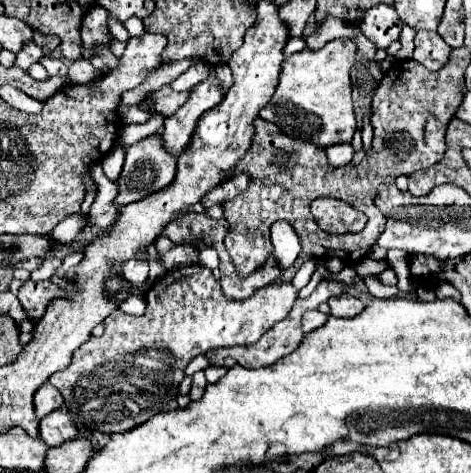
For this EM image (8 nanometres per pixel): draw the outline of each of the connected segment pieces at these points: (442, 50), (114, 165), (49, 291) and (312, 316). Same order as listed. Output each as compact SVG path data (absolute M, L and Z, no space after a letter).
M429 30L417 32L413 60L421 62L427 70L439 70L441 66L445 66L449 52L451 48L443 42L443 38L439 38L437 32L429 32Z
M115 146L115 148L101 160L103 172L105 172L105 176L107 176L111 182L117 182L117 180L119 180L119 174L121 174L121 168L123 168L123 160L125 160L125 148L123 148L123 146Z
M27 280L17 294L17 298L19 298L19 302L21 302L21 306L23 306L23 310L31 322L41 320L45 314L45 308L53 300L63 298L63 296L67 298L69 294L59 282L55 284L55 280L43 280L43 282Z
M309 310L309 312L303 314L303 332L309 334L309 332L313 332L315 328L323 326L325 322L327 322L327 314L323 314L323 312L319 312L319 310Z

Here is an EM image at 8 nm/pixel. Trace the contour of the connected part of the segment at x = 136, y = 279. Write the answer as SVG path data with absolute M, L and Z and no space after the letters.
M127 260L123 264L123 276L127 276L127 280L139 288L143 288L145 292L151 288L149 284L149 264L147 260Z

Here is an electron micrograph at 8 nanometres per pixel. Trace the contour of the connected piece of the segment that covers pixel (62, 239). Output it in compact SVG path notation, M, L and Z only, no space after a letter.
M73 214L71 218L65 218L63 222L59 222L59 224L47 234L47 238L49 238L51 242L55 242L55 244L71 244L71 242L77 238L77 234L81 232L81 228L83 228L83 224L85 224L87 220L89 220L87 216Z

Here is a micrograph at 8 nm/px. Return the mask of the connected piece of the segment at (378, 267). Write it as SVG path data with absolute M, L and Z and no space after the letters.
M367 257L366 260L364 258L361 262L358 262L358 266L357 264L353 264L353 267L355 268L357 274L363 278L365 275L369 274L381 274L385 270L386 265L386 260L376 261Z

